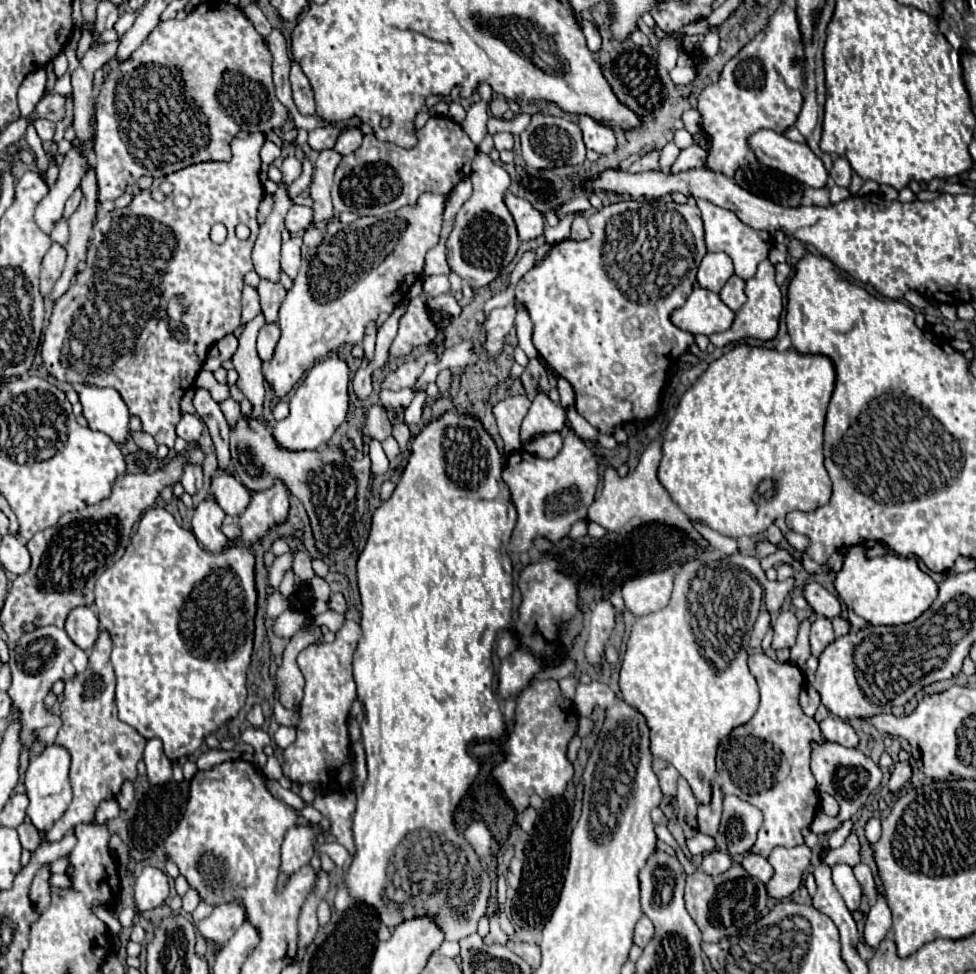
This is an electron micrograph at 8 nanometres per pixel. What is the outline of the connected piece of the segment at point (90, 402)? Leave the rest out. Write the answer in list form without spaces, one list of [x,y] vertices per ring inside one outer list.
[[[82,385],[78,389],[78,397],[84,407],[84,417],[88,419],[90,429],[106,433],[116,443],[126,441],[126,437],[130,435],[130,413],[116,389]]]

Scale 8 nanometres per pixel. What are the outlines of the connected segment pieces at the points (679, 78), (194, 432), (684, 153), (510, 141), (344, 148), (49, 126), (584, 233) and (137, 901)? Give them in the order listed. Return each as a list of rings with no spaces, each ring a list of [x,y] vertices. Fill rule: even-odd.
[[[674,67],[670,71],[670,77],[678,85],[688,85],[688,83],[692,83],[696,79],[696,73],[694,73],[692,67]]]
[[[186,413],[186,415],[182,415],[180,423],[176,425],[176,435],[182,437],[184,441],[192,443],[192,441],[198,441],[202,429],[204,429],[202,419],[200,419],[198,415],[190,415],[190,413]]]
[[[692,143],[690,147],[682,149],[676,163],[672,165],[672,171],[678,173],[678,171],[686,171],[686,169],[694,169],[694,167],[704,167],[706,165],[706,151],[698,145],[698,143]]]
[[[496,133],[494,135],[494,147],[498,151],[504,151],[504,149],[514,151],[514,135],[512,133]]]
[[[358,127],[348,129],[348,131],[344,131],[344,133],[338,137],[334,149],[336,149],[338,153],[342,153],[342,155],[348,155],[348,153],[356,151],[356,149],[362,145],[362,139],[364,139],[364,133],[362,133]]]
[[[40,119],[40,121],[36,121],[36,131],[38,131],[42,141],[50,141],[54,137],[54,123]]]
[[[576,215],[572,221],[572,233],[570,239],[588,239],[590,237],[590,229],[588,229],[588,219],[584,215]]]
[[[144,867],[142,873],[136,877],[134,885],[134,905],[140,913],[150,911],[154,907],[164,905],[170,895],[168,877],[156,867]]]

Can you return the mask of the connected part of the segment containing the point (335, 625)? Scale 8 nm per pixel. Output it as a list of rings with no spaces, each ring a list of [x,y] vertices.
[[[326,611],[326,613],[318,615],[318,617],[314,619],[314,623],[316,623],[316,625],[326,625],[330,631],[336,633],[336,631],[342,629],[342,625],[344,625],[344,615],[334,613],[334,611]]]

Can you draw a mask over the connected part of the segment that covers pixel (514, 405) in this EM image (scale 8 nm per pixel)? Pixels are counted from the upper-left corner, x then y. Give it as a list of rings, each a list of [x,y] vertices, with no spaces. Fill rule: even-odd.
[[[514,395],[494,405],[494,415],[504,439],[504,451],[510,455],[520,449],[520,423],[526,417],[532,401],[526,395]]]

